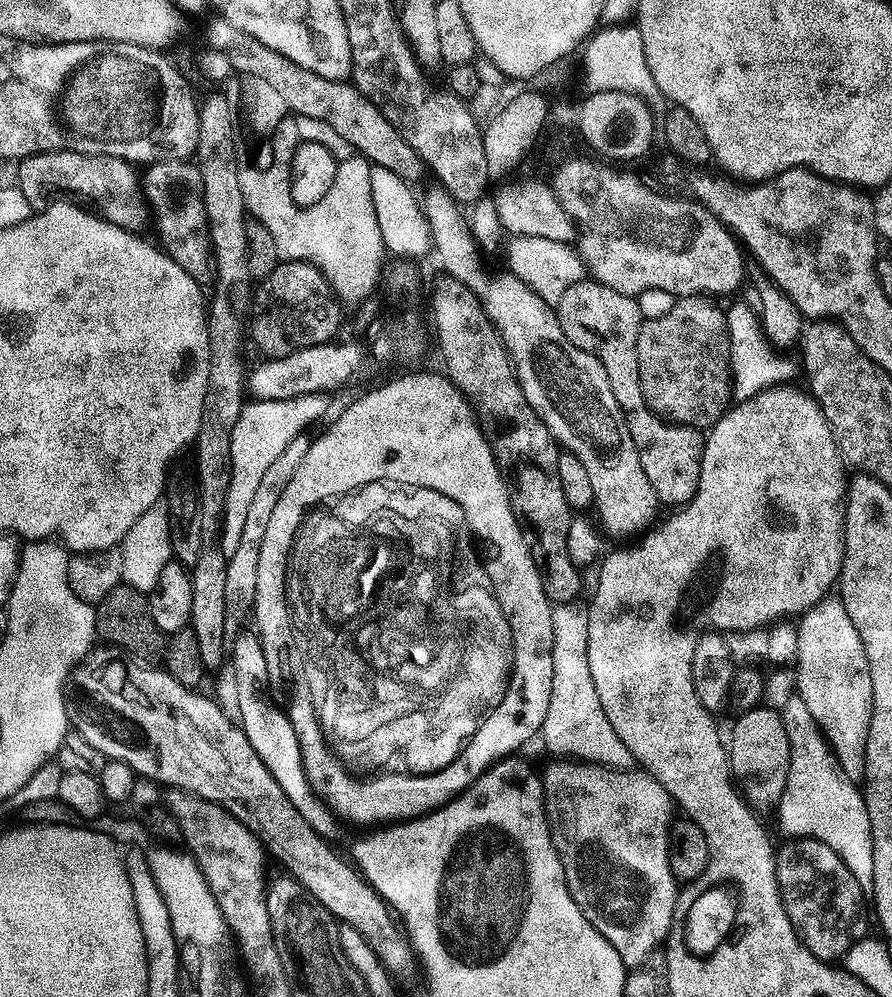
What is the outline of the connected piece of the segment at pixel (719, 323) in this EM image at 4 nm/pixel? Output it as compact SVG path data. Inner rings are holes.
M707 295L681 296L662 318L644 320L638 330L638 378L642 378L643 400L657 416L685 427L703 428L714 424L730 402L730 357L728 322Z

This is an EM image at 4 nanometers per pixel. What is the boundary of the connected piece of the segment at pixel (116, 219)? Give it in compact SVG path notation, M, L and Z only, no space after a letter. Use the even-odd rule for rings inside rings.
M36 151L32 156L23 157L15 168L15 187L22 190L26 202L30 202L36 210L51 204L53 200L70 200L99 214L103 220L123 225L124 212L131 210L132 199L138 196L137 173L135 176L133 165L122 158L71 151Z

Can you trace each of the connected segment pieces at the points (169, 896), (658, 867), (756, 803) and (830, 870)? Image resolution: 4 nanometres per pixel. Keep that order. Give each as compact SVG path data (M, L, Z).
M176 846L156 847L160 848L149 847L146 855L150 874L162 894L162 902L166 902L172 932L180 932L180 936L188 936L188 940L200 940L200 944L212 944L212 940L220 936L220 928L228 928L228 923L222 918L222 910L218 910L218 902L214 894L210 894L210 886L200 873L196 859Z
M552 762L548 769L543 769L542 779L544 781L544 808L548 811L548 824L552 828L552 841L558 850L558 858L562 858L562 866L566 870L566 886L578 902L578 910L586 914L586 922L614 946L618 952L618 958L622 958L625 969L638 968L648 963L648 957L657 951L656 948L665 943L668 938L668 931L672 928L672 919L676 909L676 898L678 895L678 882L670 870L670 858L668 857L668 836L672 833L674 823L674 805L672 795L658 783L656 779L643 770L617 770L606 768L599 764L587 762Z
M761 706L741 713L736 720L726 748L733 783L757 815L775 813L789 773L789 739L786 738L783 719L775 709Z
M796 838L788 842L784 849L776 852L776 877L782 906L794 926L796 936L814 958L825 962L839 961L855 943L866 936L869 931L868 916L864 913L866 894L858 886L854 874L846 870L846 864L825 844L807 838Z

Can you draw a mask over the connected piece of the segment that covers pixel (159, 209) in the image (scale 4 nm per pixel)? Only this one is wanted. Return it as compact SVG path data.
M163 160L160 164L147 165L143 172L142 200L144 196L156 219L155 239L159 247L170 259L178 262L186 274L203 281L210 272L210 245L204 218L204 199L200 193L200 171L192 162Z

